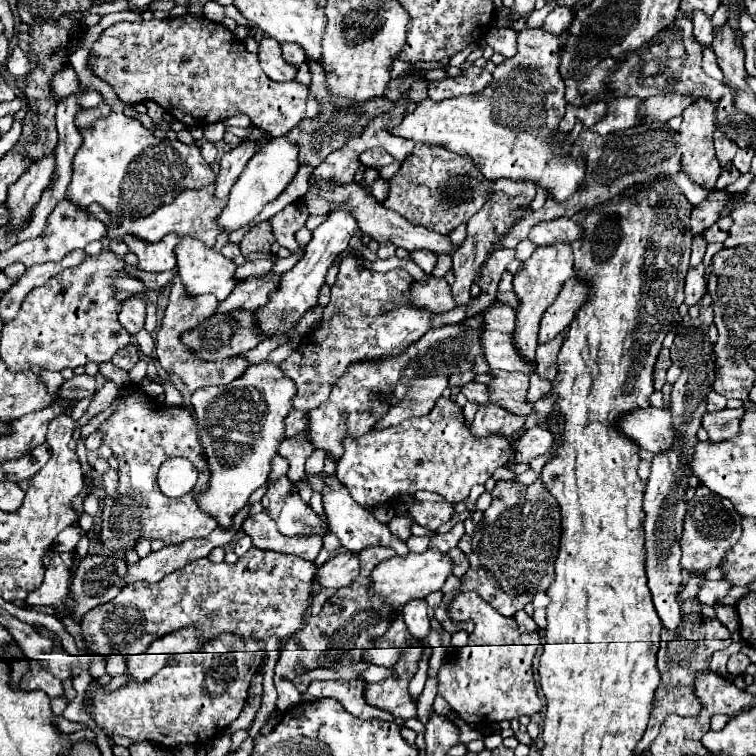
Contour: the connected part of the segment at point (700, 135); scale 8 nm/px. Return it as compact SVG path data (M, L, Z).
M697 100L685 112L681 114L683 122L679 128L679 146L681 146L681 172L685 172L695 184L699 184L705 192L715 190L715 180L721 172L719 160L715 156L713 148L713 116L715 116L715 106L709 100Z

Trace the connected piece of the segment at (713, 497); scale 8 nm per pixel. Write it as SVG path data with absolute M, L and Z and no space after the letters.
M697 486L697 494L687 502L683 538L681 538L681 566L689 572L707 572L709 568L717 568L725 558L725 552L737 544L741 536L741 516L733 508L733 504L715 492L709 492L705 486Z

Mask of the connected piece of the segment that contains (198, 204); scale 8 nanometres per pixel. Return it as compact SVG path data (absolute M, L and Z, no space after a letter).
M213 184L211 186L205 186L205 188L199 188L199 190L185 190L181 192L171 204L165 204L161 208L157 208L157 212L153 212L151 216L145 216L145 218L119 218L119 222L113 222L111 216L101 210L99 204L91 204L85 208L85 212L89 212L91 216L95 216L97 220L101 220L105 226L107 226L107 236L105 240L107 242L113 242L113 240L121 240L125 234L131 234L143 242L157 242L161 240L163 236L167 236L169 232L175 232L179 238L181 236L193 236L195 240L201 240L207 248L213 248L215 244L215 238L219 236L219 226L217 226L217 212L221 212L227 204L227 200L217 200L213 196Z

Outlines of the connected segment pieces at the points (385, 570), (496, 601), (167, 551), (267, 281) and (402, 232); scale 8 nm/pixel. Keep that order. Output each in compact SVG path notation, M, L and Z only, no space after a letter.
M427 548L421 554L393 556L377 564L375 570L371 572L371 580L373 580L371 592L377 592L379 596L383 596L399 614L411 598L427 598L431 592L441 590L441 586L451 574L453 574L453 560L449 558L449 554L441 554L437 552L437 548Z
M515 480L497 482L493 502L485 510L475 532L465 534L459 548L467 554L471 568L461 578L463 592L477 592L503 616L515 616L537 592L547 592L555 580L555 558L561 544L561 510L541 480L525 486Z
M247 504L247 508L243 508L241 512L237 512L237 516L233 518L233 528L221 528L221 526L217 526L217 528L215 528L209 536L205 536L205 538L183 540L181 544L165 546L165 548L161 548L159 552L151 552L149 556L141 558L137 564L131 564L131 566L129 566L129 570L127 570L127 582L129 582L129 584L133 584L133 582L137 582L137 580L143 580L143 582L157 582L157 580L161 580L165 574L171 574L173 570L185 568L189 562L195 562L195 560L199 560L199 558L207 558L213 548L217 548L217 546L227 546L227 544L235 542L237 536L239 536L239 532L241 532L243 522L249 518L249 510L251 510L251 504Z
M267 274L243 280L233 294L227 296L227 300L219 302L219 312L229 310L255 310L269 302L269 296L277 290L277 284L281 280L281 274Z
M321 182L317 194L319 194L321 198L325 198L325 200L331 202L331 210L335 210L343 200L349 200L349 202L351 202L351 210L353 210L353 214L355 214L355 218L357 218L357 222L359 222L359 228L361 228L365 234L369 234L373 240L377 240L377 242L391 240L395 246L405 248L405 250L409 250L409 252L413 252L413 250L431 250L431 252L435 252L435 254L449 254L449 256L451 256L453 252L457 252L457 248L459 248L459 244L453 244L451 238L445 236L445 234L429 232L429 228L421 228L421 226L409 224L409 222L403 220L397 212L387 210L383 204L379 204L373 196L367 196L361 188L357 188L355 182L345 184L345 186L339 186L339 184L337 184L337 186L331 186L331 184L327 184L327 182Z

